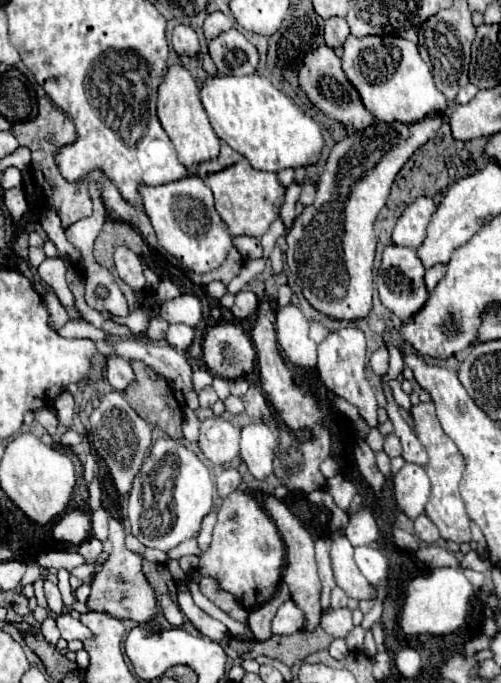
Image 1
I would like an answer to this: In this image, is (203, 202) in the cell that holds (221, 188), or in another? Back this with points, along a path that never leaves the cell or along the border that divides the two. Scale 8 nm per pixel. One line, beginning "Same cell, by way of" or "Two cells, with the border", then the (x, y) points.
Two cells, with the border (201, 177), (202, 182), (204, 182), (204, 184), (212, 191), (216, 212), (220, 215), (220, 218), (224, 223), (225, 229), (233, 237)

